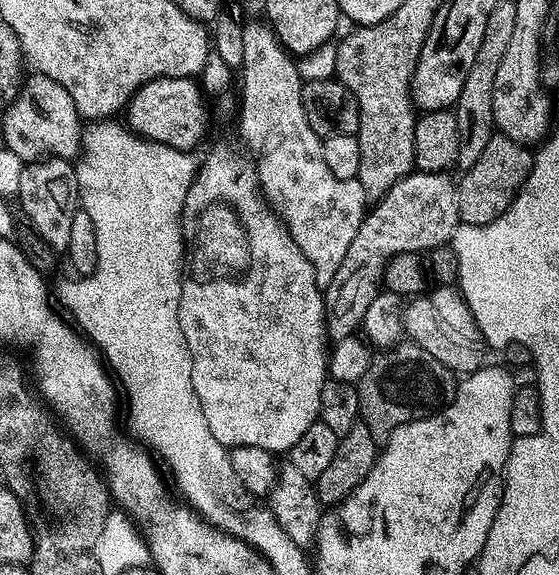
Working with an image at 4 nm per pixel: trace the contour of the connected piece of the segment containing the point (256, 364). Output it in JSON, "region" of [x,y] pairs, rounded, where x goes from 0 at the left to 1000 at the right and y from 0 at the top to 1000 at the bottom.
{"region":[[[390,250],[369,273],[360,273],[354,301],[347,306],[343,323],[336,330],[336,344],[329,344],[326,367],[326,421],[329,450],[326,456],[326,496],[322,497],[322,574],[329,574],[329,588],[336,595],[336,609],[343,616],[343,671],[361,701],[365,727],[372,727],[372,748],[379,748],[379,762],[410,783],[429,776],[465,776],[492,790],[512,790],[544,753],[551,741],[571,736],[576,722],[576,680],[587,659],[587,576],[583,569],[583,525],[578,503],[565,490],[565,473],[558,456],[530,428],[522,407],[512,397],[512,386],[487,360],[481,346],[465,325],[465,301],[445,270],[424,264],[404,250]]]}

